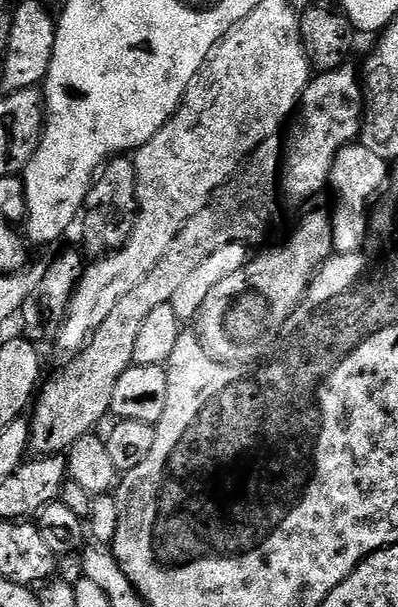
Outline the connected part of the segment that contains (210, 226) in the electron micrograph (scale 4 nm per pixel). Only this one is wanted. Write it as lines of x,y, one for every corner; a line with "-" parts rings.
276,134
260,143
253,150
252,155
245,160
237,174
227,180
209,198
207,205
203,205
203,209
199,209
199,213
195,213
195,217
191,217
187,221
187,225
183,225
183,229
175,237
171,249
167,249
167,253
163,253
159,265
155,265
155,269
151,269
151,273
147,273
147,277
143,277
143,281
139,281
139,285
135,285
135,289
131,289
131,293
127,293
127,297
119,297
119,305
115,305
115,309
111,309
111,313
107,313
107,321
103,321
103,325
99,325
96,333
89,338
89,342
70,358
73,360
62,371
57,371
50,377
46,387
44,384
40,388
31,407
33,419
28,420
29,451
34,456
44,457
68,452
69,447
75,445
75,441
79,441
83,435
90,434
96,428
93,426
104,415
110,414
109,405
111,393
115,391
115,381
119,381
119,377
128,367
134,366
135,340
139,338
139,329
142,327
147,313
159,309
159,305
169,303
171,297
175,297
175,292
181,288
183,280
202,261
207,261
207,257
211,257
211,253
223,249
223,245
235,245
236,243
254,245
253,243
259,242
268,233
269,222
273,219
273,210
277,207
277,199
279,203
279,176
282,171
283,139
280,134

